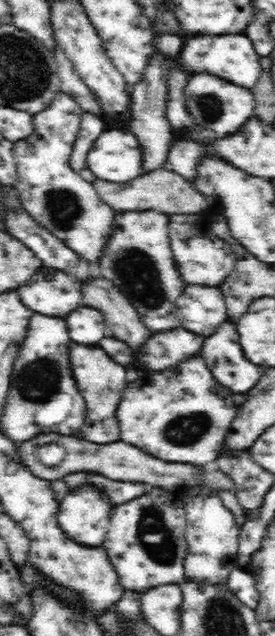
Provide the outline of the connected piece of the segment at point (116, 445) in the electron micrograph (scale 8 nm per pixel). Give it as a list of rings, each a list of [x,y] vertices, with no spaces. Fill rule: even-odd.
[[[46,433],[36,435],[34,439],[30,439],[24,443],[18,443],[18,452],[22,456],[22,462],[34,472],[34,475],[40,476],[42,479],[56,480],[64,479],[68,474],[76,473],[76,471],[90,471],[100,473],[110,479],[116,481],[142,482],[151,488],[161,488],[166,492],[174,492],[178,487],[199,488],[199,491],[213,493],[222,506],[230,509],[236,516],[238,527],[240,527],[245,518],[245,510],[242,508],[236,492],[234,490],[221,490],[207,488],[204,479],[202,479],[202,466],[192,463],[170,462],[170,460],[162,460],[150,455],[148,452],[132,447],[126,442],[118,441],[108,444],[90,443],[84,439],[78,439],[74,435],[58,435],[58,433]],[[58,442],[58,445],[66,448],[66,457],[64,461],[60,461],[60,465],[56,467],[46,467],[38,459],[37,449],[45,443]]]

